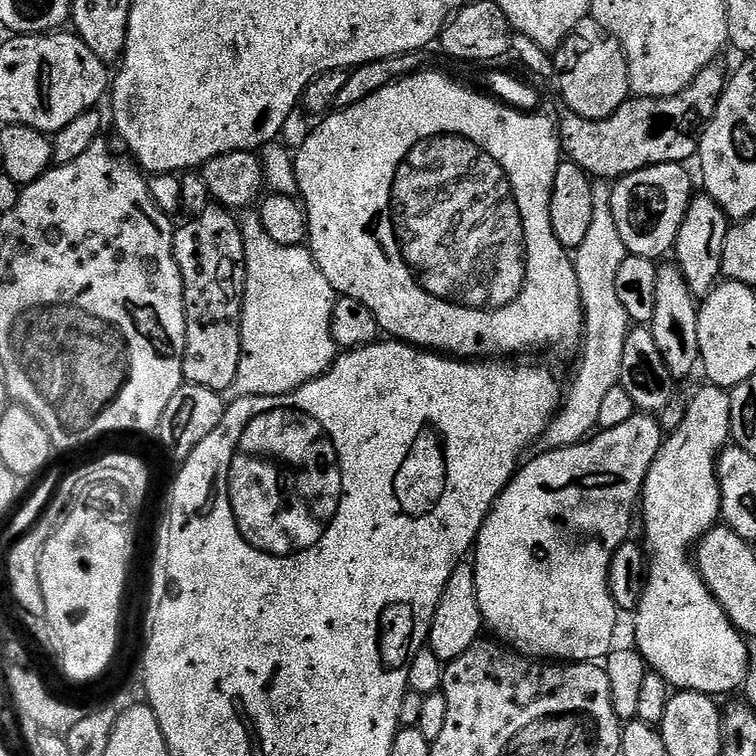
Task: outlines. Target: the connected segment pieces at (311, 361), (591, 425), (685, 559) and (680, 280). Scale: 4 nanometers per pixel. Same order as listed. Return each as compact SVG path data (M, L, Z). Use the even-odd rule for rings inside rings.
M248 210L243 213L243 216L239 221L240 233L244 235L244 305L242 306L242 318L240 319L242 354L240 355L238 372L234 377L234 382L230 382L228 389L222 393L225 401L228 402L241 400L247 396L286 396L289 392L301 388L306 382L317 380L327 368L331 368L338 355L338 349L330 330L330 318L338 299L338 293L332 289L330 282L326 282L326 274L322 274L318 270L312 253L304 246L278 246L278 242L274 242L274 238L270 238L270 234L266 234L262 230L259 211Z
M596 182L592 185L594 192L594 218L590 221L590 230L586 233L586 239L583 240L582 246L578 246L574 249L574 263L576 266L576 273L578 274L578 290L582 294L582 306L584 307L584 335L582 337L582 349L584 353L580 356L580 369L576 372L576 377L572 380L572 389L567 389L566 395L562 400L562 407L557 412L551 423L548 424L548 428L540 436L538 441L538 448L540 452L553 452L555 448L569 448L575 444L581 443L593 435L594 429L598 425L598 409L602 407L602 401L606 399L606 393L609 390L614 390L620 383L620 371L622 370L622 354L623 347L626 344L627 336L630 331L630 321L626 310L622 306L622 301L618 299L618 293L614 290L614 278L618 276L618 266L622 266L622 262L627 258L628 251L626 246L622 242L622 234L618 234L618 225L614 223L614 210L610 210L610 198L612 197L612 184L608 182Z
M704 386L700 392L700 412L689 410L684 417L682 424L674 430L660 445L660 452L654 458L650 470L646 474L646 482L642 493L642 512L644 508L644 540L643 547L646 549L647 575L644 582L644 592L641 595L640 603L634 611L636 617L636 640L634 647L640 651L642 658L647 662L651 671L657 672L663 680L673 689L686 692L705 692L713 698L720 698L723 692L732 692L744 684L748 676L748 644L749 641L742 635L740 629L735 628L730 618L722 610L722 606L714 598L714 594L706 586L706 582L700 577L700 572L694 563L694 549L711 528L717 527L720 520L720 487L716 477L716 460L724 451L732 435L732 423L730 422L730 406L732 397L725 389L715 386Z
M664 262L656 269L658 282L655 285L654 318L650 325L654 344L662 354L676 382L682 382L692 371L697 371L700 364L700 347L698 346L698 300L692 295L690 286L675 263Z

